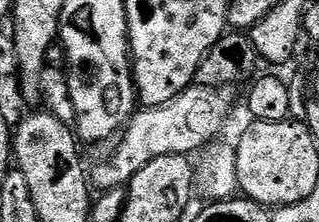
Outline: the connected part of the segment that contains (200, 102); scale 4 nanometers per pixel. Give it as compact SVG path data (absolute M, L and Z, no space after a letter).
M196 84L161 107L140 108L122 130L115 154L108 161L101 162L95 170L90 170L90 184L99 191L118 189L126 186L146 164L155 159L194 155L202 145L210 146L210 141L222 131L231 113L231 92L227 87Z

